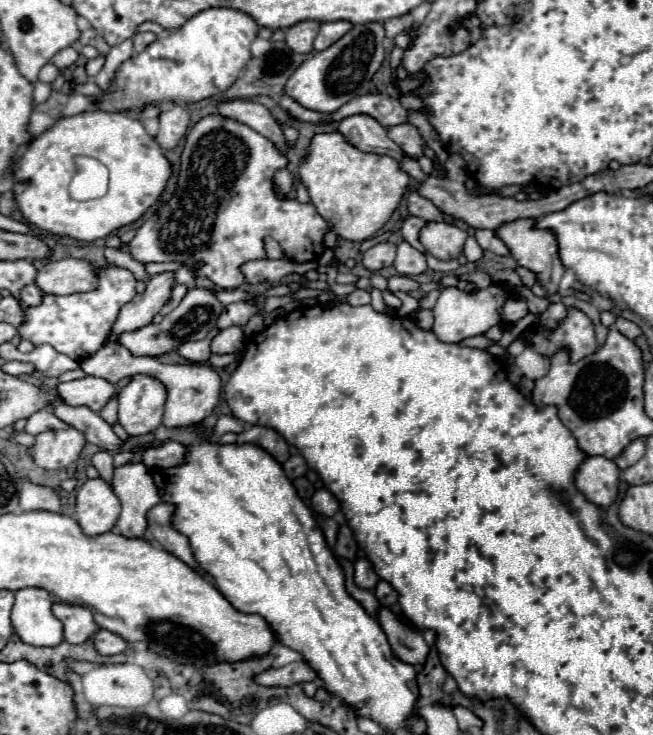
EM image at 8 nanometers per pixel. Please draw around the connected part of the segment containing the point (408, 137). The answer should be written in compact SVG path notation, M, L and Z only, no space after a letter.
M402 123L402 125L396 125L396 127L390 127L388 129L388 137L402 147L402 151L408 155L408 157L414 157L414 159L420 159L424 155L424 147L426 147L426 141L422 139L422 135L418 133L418 129L412 125L412 123Z

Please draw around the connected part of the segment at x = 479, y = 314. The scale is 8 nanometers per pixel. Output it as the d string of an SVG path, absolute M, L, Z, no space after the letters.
M492 283L486 289L478 289L476 293L466 293L466 291L460 291L456 287L448 287L448 289L444 289L440 293L440 297L436 301L436 307L432 309L434 311L432 331L444 343L458 343L458 341L462 341L466 337L482 335L490 327L504 323L502 309L504 309L508 299L510 299L508 287L498 285L498 283Z

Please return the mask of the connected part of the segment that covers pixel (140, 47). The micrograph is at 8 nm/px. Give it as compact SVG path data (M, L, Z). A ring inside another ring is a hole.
M136 33L132 39L134 39L134 55L138 55L140 51L144 51L144 47L156 41L156 35L154 33Z

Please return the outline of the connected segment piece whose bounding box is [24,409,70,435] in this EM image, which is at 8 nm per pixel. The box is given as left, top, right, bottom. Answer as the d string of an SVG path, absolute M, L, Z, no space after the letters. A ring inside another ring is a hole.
M42 409L42 411L36 411L34 415L30 415L24 431L30 435L38 435L38 433L44 433L50 429L68 429L68 427L70 425L64 423L62 419L58 419L50 409Z

